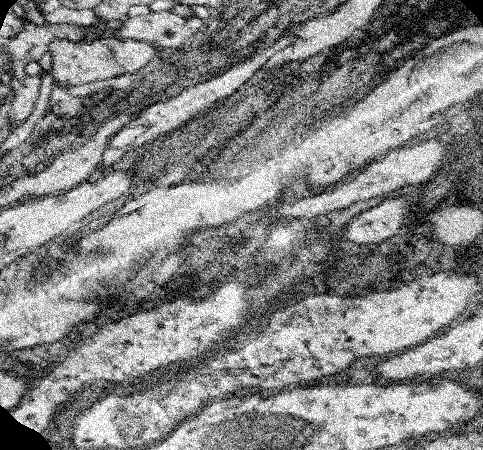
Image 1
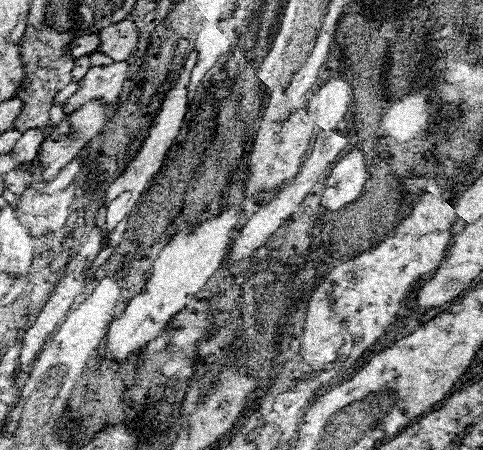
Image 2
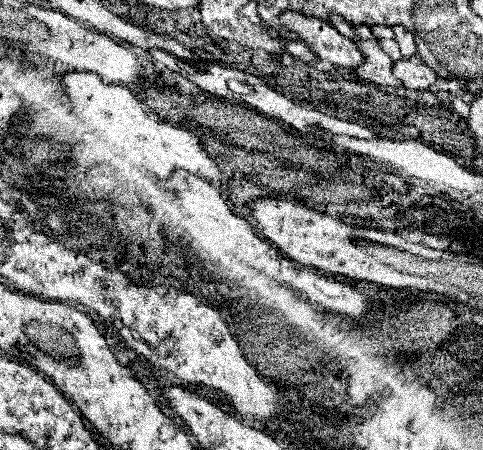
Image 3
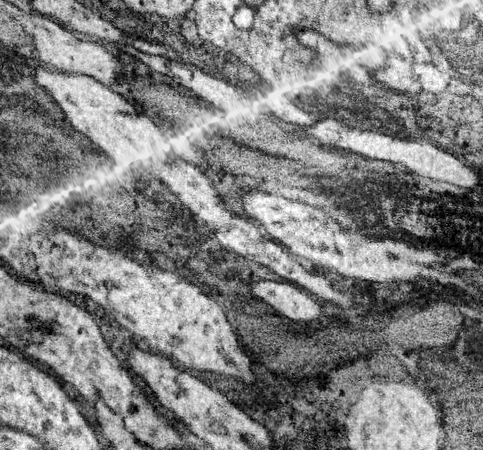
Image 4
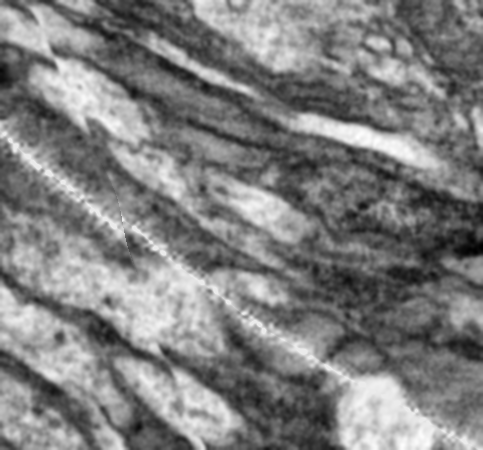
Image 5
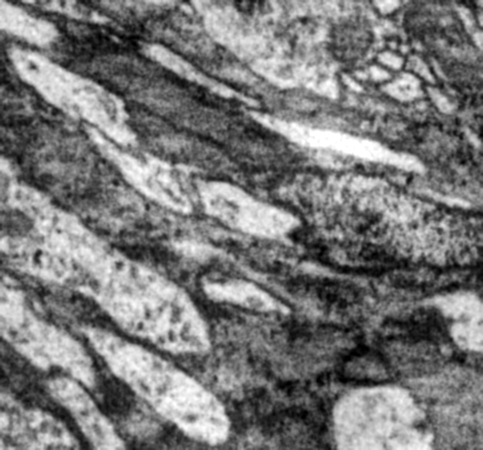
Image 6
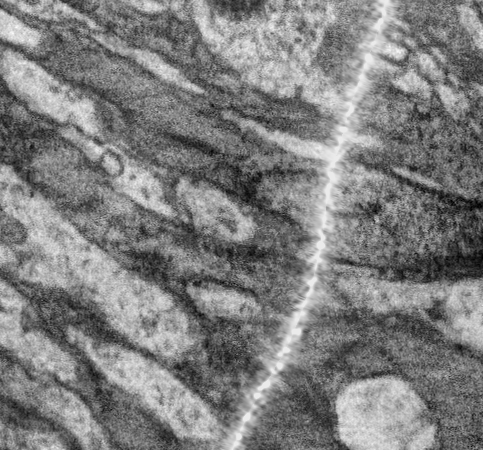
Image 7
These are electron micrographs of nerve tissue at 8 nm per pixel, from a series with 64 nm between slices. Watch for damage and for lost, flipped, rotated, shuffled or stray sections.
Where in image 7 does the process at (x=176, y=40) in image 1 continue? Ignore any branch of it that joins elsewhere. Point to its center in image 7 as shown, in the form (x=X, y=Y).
(x=410, y=83)

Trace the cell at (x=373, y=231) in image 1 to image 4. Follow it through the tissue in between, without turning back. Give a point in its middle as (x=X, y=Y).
(x=287, y=299)

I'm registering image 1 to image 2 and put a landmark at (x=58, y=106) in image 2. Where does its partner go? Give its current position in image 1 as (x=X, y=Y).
(x=131, y=21)

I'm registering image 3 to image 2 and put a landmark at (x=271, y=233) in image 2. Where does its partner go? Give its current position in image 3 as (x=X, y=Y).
(x=236, y=242)

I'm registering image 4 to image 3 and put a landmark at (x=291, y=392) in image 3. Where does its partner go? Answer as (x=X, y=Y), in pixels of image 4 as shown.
(x=292, y=383)

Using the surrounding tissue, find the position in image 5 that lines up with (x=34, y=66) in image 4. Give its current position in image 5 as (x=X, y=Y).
(x=39, y=67)

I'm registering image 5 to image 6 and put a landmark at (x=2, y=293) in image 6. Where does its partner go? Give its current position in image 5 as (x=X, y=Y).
(x=13, y=307)

